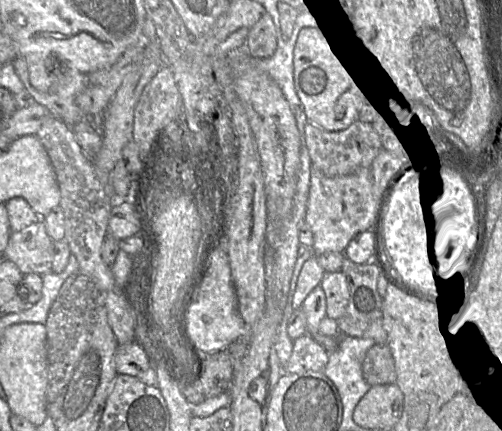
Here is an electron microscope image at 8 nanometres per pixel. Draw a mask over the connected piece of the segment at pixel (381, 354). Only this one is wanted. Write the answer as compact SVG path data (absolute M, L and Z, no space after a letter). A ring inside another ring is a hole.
M375 343L366 352L362 362L362 374L370 386L395 383L395 365L386 344Z

